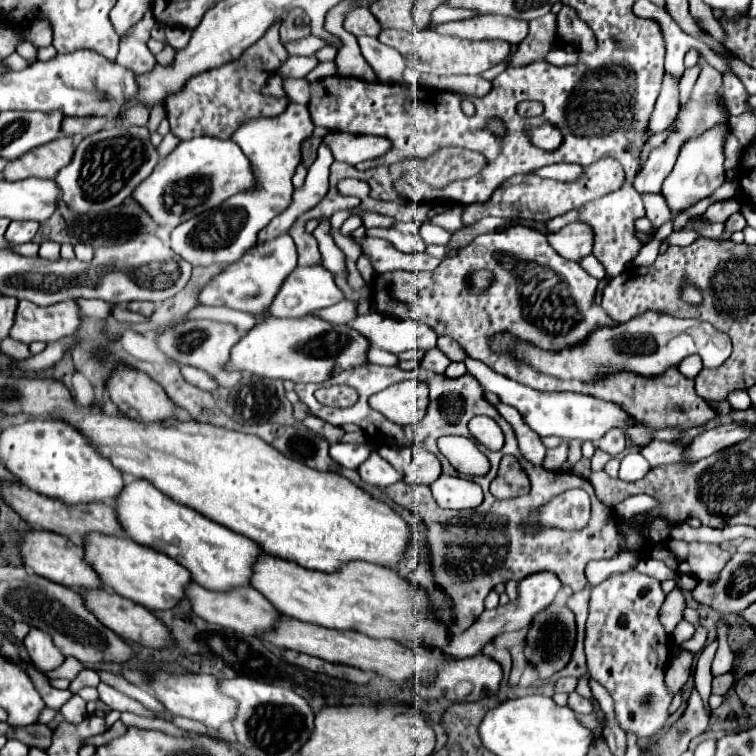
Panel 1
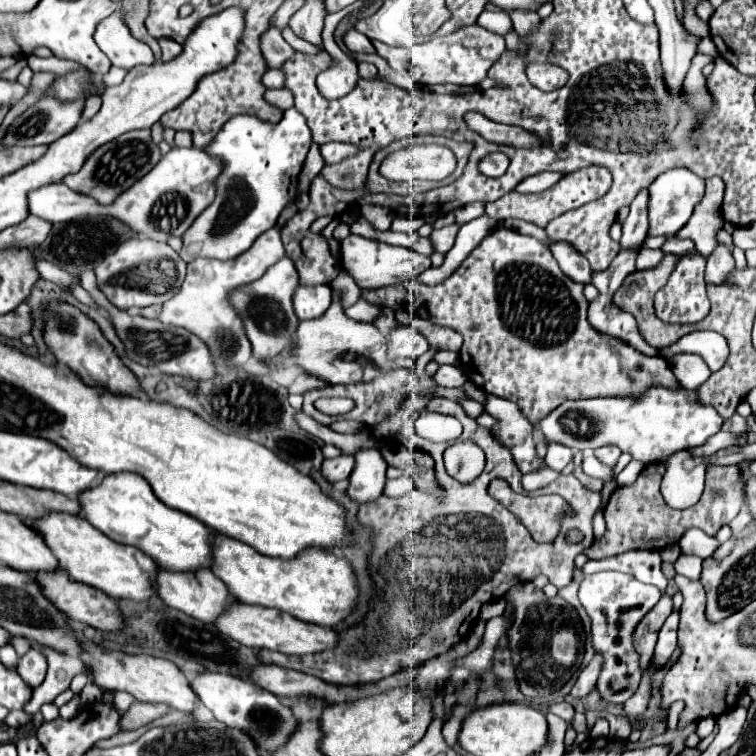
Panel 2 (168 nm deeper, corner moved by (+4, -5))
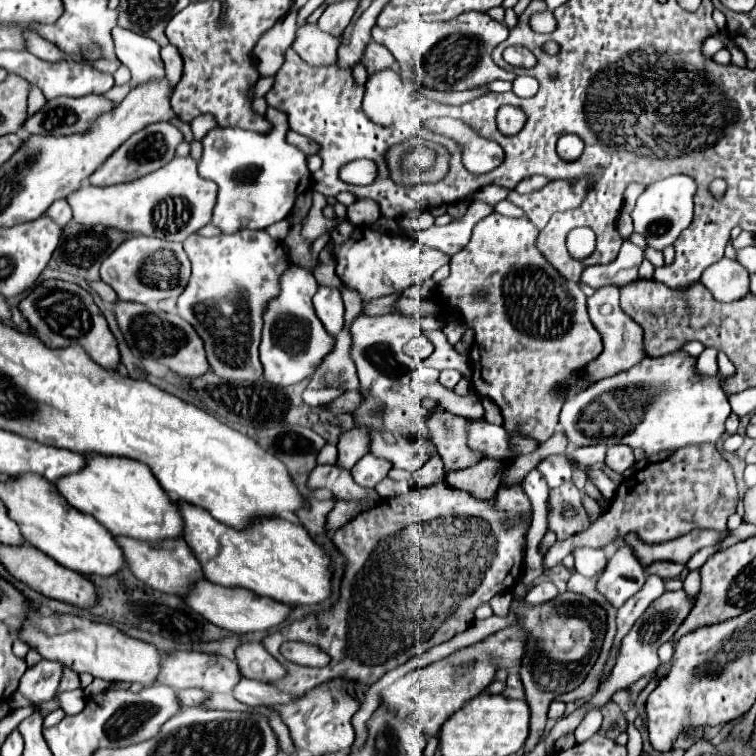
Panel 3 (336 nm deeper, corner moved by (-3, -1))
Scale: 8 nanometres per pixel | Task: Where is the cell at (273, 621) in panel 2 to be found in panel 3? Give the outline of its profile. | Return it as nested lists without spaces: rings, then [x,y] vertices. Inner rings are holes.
[[[209,580],[201,582],[189,598],[185,598],[187,606],[197,610],[203,618],[213,622],[215,626],[221,626],[233,634],[249,634],[249,632],[267,632],[281,622],[285,622],[291,614],[291,606],[285,606],[281,602],[273,602],[271,598],[261,598],[257,594],[249,594],[249,590],[229,590],[225,586],[217,586]]]

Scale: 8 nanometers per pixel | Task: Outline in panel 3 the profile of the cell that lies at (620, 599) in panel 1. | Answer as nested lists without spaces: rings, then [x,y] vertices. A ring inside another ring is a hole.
[[[619,548],[609,560],[607,568],[597,580],[597,592],[605,596],[611,606],[621,608],[631,596],[635,596],[647,580],[647,572],[629,548]]]

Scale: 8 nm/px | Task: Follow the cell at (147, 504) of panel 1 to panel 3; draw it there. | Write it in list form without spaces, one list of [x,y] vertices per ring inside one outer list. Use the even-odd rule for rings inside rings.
[[[85,458],[89,470],[61,478],[57,482],[63,498],[77,510],[97,518],[113,536],[127,536],[143,542],[179,540],[185,534],[185,522],[177,502],[159,486],[157,478],[143,462],[129,458]]]

